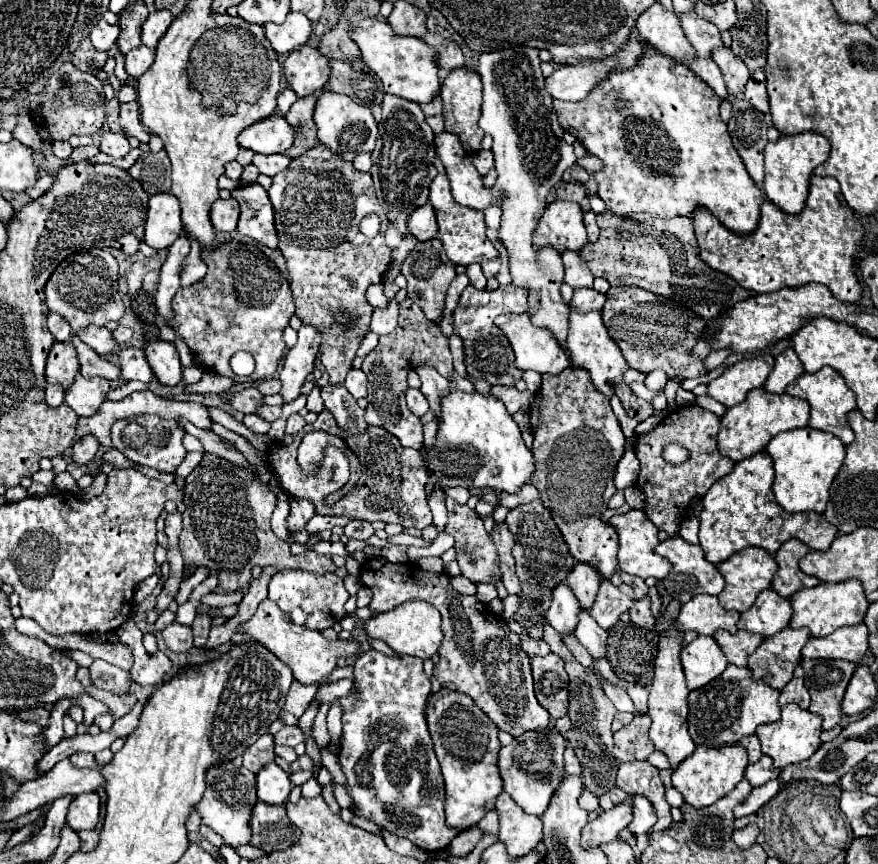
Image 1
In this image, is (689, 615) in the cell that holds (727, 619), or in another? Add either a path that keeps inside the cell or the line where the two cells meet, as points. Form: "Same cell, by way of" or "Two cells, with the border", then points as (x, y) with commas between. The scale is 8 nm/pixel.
Same cell, by way of (708, 621)

